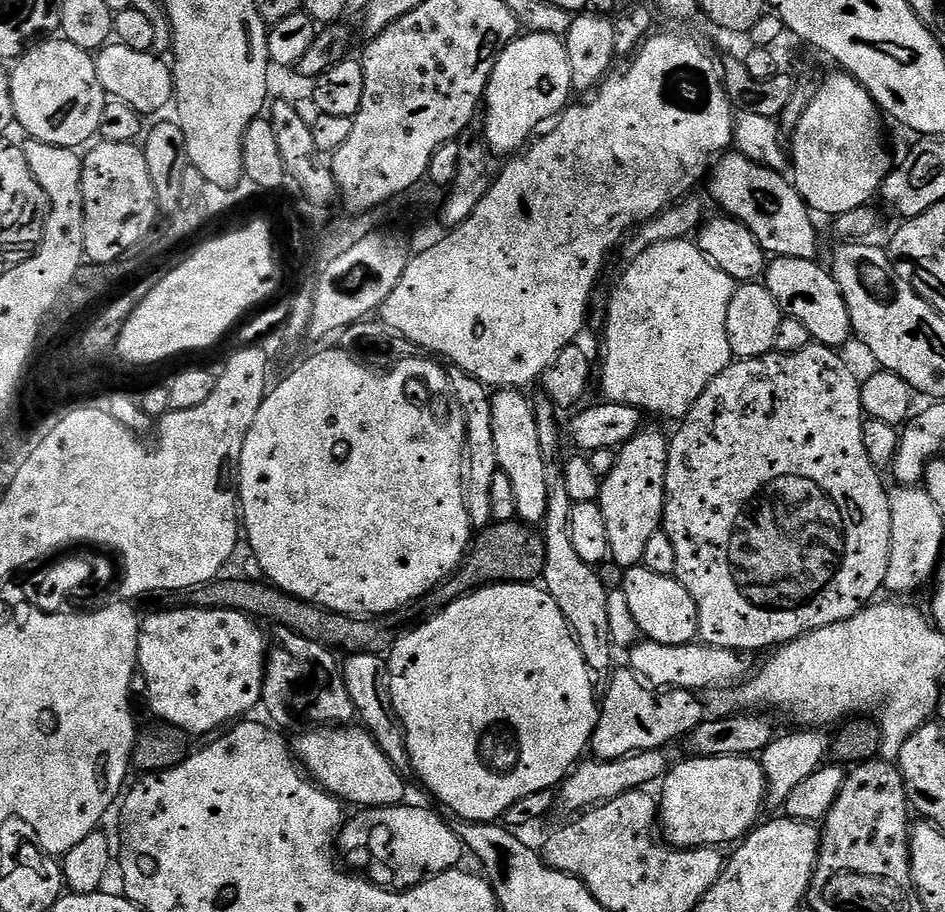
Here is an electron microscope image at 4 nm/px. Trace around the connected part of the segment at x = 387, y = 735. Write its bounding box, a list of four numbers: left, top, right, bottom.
[342,655,409,774]

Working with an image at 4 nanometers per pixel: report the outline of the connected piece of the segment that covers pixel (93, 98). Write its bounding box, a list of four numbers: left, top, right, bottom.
[10,38,109,149]

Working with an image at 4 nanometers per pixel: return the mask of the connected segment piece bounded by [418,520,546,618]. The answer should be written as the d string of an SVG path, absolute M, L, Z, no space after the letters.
M511 520L505 524L493 522L473 539L468 549L468 555L459 569L434 590L427 592L423 600L419 601L418 609L420 608L421 617L427 618L441 612L443 608L450 606L458 598L467 596L469 592L475 592L477 588L486 588L489 584L530 584L539 581L543 577L545 566L546 546L544 545L544 537L535 527L516 520Z

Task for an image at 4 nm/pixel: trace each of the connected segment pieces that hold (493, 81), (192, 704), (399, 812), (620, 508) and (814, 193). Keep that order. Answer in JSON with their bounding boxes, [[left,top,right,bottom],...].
[[482,32,573,154],[138,610,266,737],[338,806,466,888],[598,428,670,570],[790,75,894,218]]

